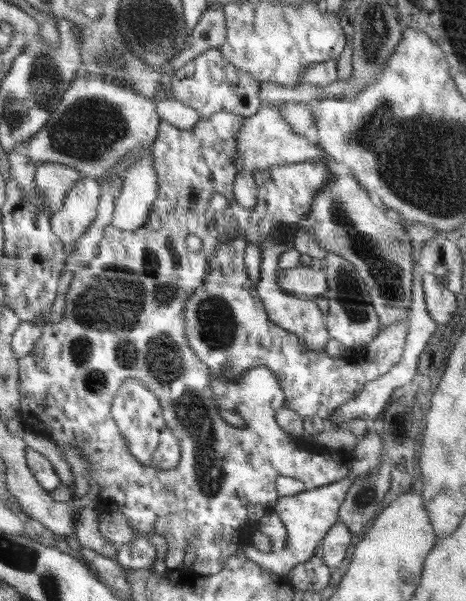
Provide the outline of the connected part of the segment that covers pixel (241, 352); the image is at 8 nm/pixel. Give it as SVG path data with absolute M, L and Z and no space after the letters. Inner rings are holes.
M221 111L221 112L213 114L213 116L210 116L209 118L206 118L206 119L200 118L191 128L188 128L188 129L182 129L182 128L179 128L178 126L173 126L170 122L160 119L157 136L155 137L155 140L149 146L150 151L152 152L152 165L153 165L153 168L155 169L155 172L157 173L157 178L156 178L158 182L158 189L156 192L157 196L154 198L153 204L151 204L150 206L145 224L143 224L141 228L137 228L137 230L132 230L132 231L115 229L113 225L107 225L105 227L103 238L101 239L101 242L99 244L97 257L90 263L90 265L85 266L85 269L75 272L75 276L73 276L73 282L71 282L71 284L69 284L69 288L65 290L64 297L65 297L66 303L65 303L63 318L61 318L61 321L57 323L49 322L49 323L45 323L44 325L37 325L41 327L41 330L42 330L41 337L35 343L33 349L31 350L29 354L26 354L25 356L22 356L21 358L18 359L18 373L19 373L19 378L20 378L19 395L21 395L19 398L18 416L23 420L24 424L26 425L26 429L30 430L31 432L41 435L42 437L52 439L53 441L57 443L61 443L62 445L64 445L65 443L73 445L75 446L75 448L81 450L81 452L85 456L87 456L86 459L88 460L88 463L90 464L93 480L100 486L100 496L105 497L105 500L101 500L101 502L103 502L103 504L107 502L105 506L110 506L112 510L118 510L119 512L125 514L125 518L127 519L127 523L129 523L129 527L131 527L131 529L133 529L133 531L135 531L136 533L136 535L129 542L126 542L125 544L118 546L118 551L116 552L116 556L115 556L115 559L120 564L120 566L122 566L123 568L127 570L149 569L150 566L154 564L154 562L156 561L156 548L155 546L153 546L153 543L150 543L151 539L146 534L160 534L163 538L165 538L166 545L167 545L167 554L164 560L167 570L182 569L182 566L183 566L182 560L184 559L186 548L195 547L196 551L198 552L198 558L195 559L192 569L203 576L211 576L212 574L217 574L221 570L221 567L224 565L224 562L228 559L228 556L236 554L237 547L240 546L239 538L241 538L241 532L248 531L250 528L257 526L259 520L261 520L261 518L264 517L264 514L269 514L269 510L271 510L271 508L276 505L276 502L278 501L279 496L278 496L278 492L276 491L275 481L279 475L290 476L291 478L301 480L303 483L305 483L305 487L308 490L311 490L313 488L321 488L322 486L337 482L338 480L345 478L345 476L347 476L347 473L349 472L350 466L353 461L351 456L345 455L344 453L331 453L331 454L329 454L329 452L327 452L327 454L310 453L302 449L299 449L299 447L297 447L297 445L295 445L294 441L292 440L293 436L291 436L290 433L286 433L282 428L279 428L279 425L276 423L276 420L275 420L276 412L283 405L286 405L287 408L290 408L291 410L298 412L302 417L317 415L319 416L319 418L322 418L324 420L327 419L329 416L332 416L332 414L336 411L336 408L339 408L339 406L341 406L342 404L345 404L346 402L349 402L355 399L355 397L357 397L357 395L359 395L359 393L363 391L363 387L365 386L365 384L367 384L368 382L371 382L372 380L375 380L376 378L382 377L386 372L389 372L389 370L391 370L391 368L393 368L393 366L395 366L397 362L399 362L399 359L401 358L401 355L402 355L402 349L404 348L405 343L406 343L406 336L408 333L408 314L405 314L405 316L403 316L403 320L401 320L401 322L397 322L397 326L393 324L391 328L381 329L372 340L371 349L365 348L365 347L352 348L348 351L348 353L344 357L337 357L337 358L333 358L332 356L327 355L323 350L321 351L309 350L304 345L304 342L299 340L299 337L296 334L293 334L292 332L289 332L288 330L280 328L279 326L276 326L275 324L273 324L273 322L269 321L269 317L267 317L267 312L264 309L261 299L259 298L259 295L256 292L256 284L251 282L251 280L249 279L248 272L244 264L245 249L247 249L247 246L249 243L261 243L267 240L267 238L271 236L273 230L275 230L276 241L280 241L282 243L294 243L296 234L300 230L302 230L298 222L302 218L305 218L305 215L311 210L311 203L313 202L314 196L319 191L322 191L326 187L326 184L332 179L332 176L335 174L335 167L330 167L329 161L327 161L326 159L326 160L322 160L321 162L317 162L316 160L313 160L313 161L303 161L300 163L284 164L283 166L277 165L275 166L275 168L268 168L265 170L255 169L252 171L252 177L254 178L254 181L257 183L257 186L258 186L258 195L256 196L255 206L250 209L246 209L245 207L242 207L234 198L233 187L234 187L235 177L239 174L239 171L245 168L243 161L241 160L241 158L239 158L239 155L237 154L237 151L236 151L238 134L239 134L239 131L241 130L241 127L243 126L245 119L246 117L244 116L239 116L229 111ZM215 193L219 193L222 196L225 196L228 204L231 204L231 206L228 206L227 210L225 210L225 220L216 220L215 218L217 218L217 214L219 214L219 212L216 212L215 209L212 209L209 205L209 199L211 198L212 194L215 194ZM189 234L195 234L195 236L199 236L199 238L201 238L202 240L202 249L199 252L197 252L197 254L194 254L194 252L189 252L188 247L185 244L185 238L189 236ZM224 365L227 365L229 368L224 370L223 369ZM127 378L137 378L137 380L139 380L143 384L143 386L145 386L148 390L151 390L151 392L155 394L155 397L159 399L159 404L161 405L162 413L163 413L166 425L170 427L170 429L173 431L173 434L178 438L178 441L180 444L180 461L177 463L177 466L174 466L173 468L168 468L167 470L159 470L159 469L153 468L152 466L143 464L141 461L138 461L135 457L132 456L131 451L129 450L129 447L127 446L127 441L125 440L125 437L121 434L119 427L116 425L116 422L114 421L114 418L111 416L111 413L110 413L111 403L113 402L114 397L117 395L117 391L119 391L119 387L123 385L123 382ZM221 408L232 410L235 414L239 414L239 416L242 416L242 419L246 422L246 426L249 426L249 428L247 428L246 426L236 427L227 423L227 421L220 415Z

